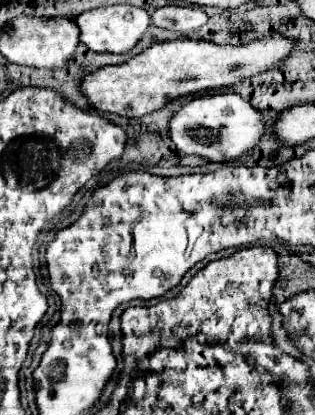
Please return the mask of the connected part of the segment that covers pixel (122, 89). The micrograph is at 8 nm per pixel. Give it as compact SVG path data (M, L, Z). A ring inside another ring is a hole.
M278 33L272 37L252 39L246 45L216 45L210 41L192 39L156 41L140 55L134 55L120 65L106 65L84 75L80 89L88 99L88 105L96 111L116 113L122 117L142 117L162 109L182 95L190 95L208 87L238 83L240 79L248 79L260 71L280 67L284 55L288 55L292 47L294 39L286 39Z

